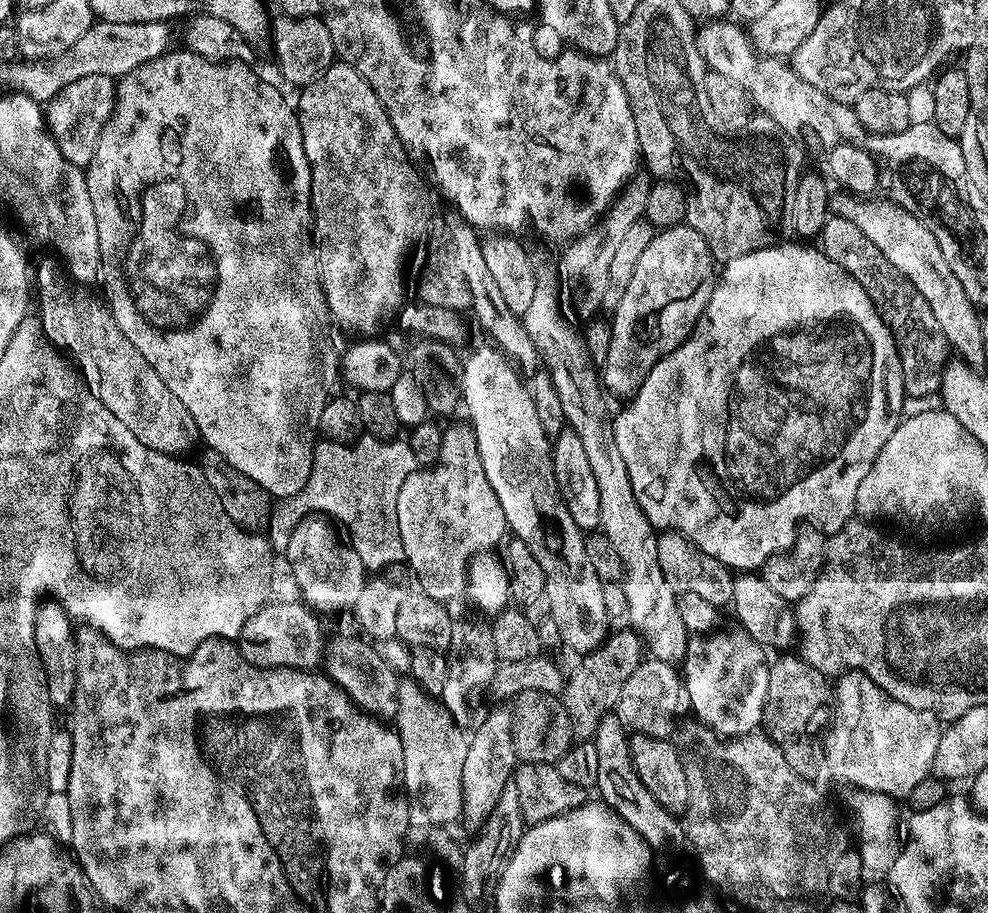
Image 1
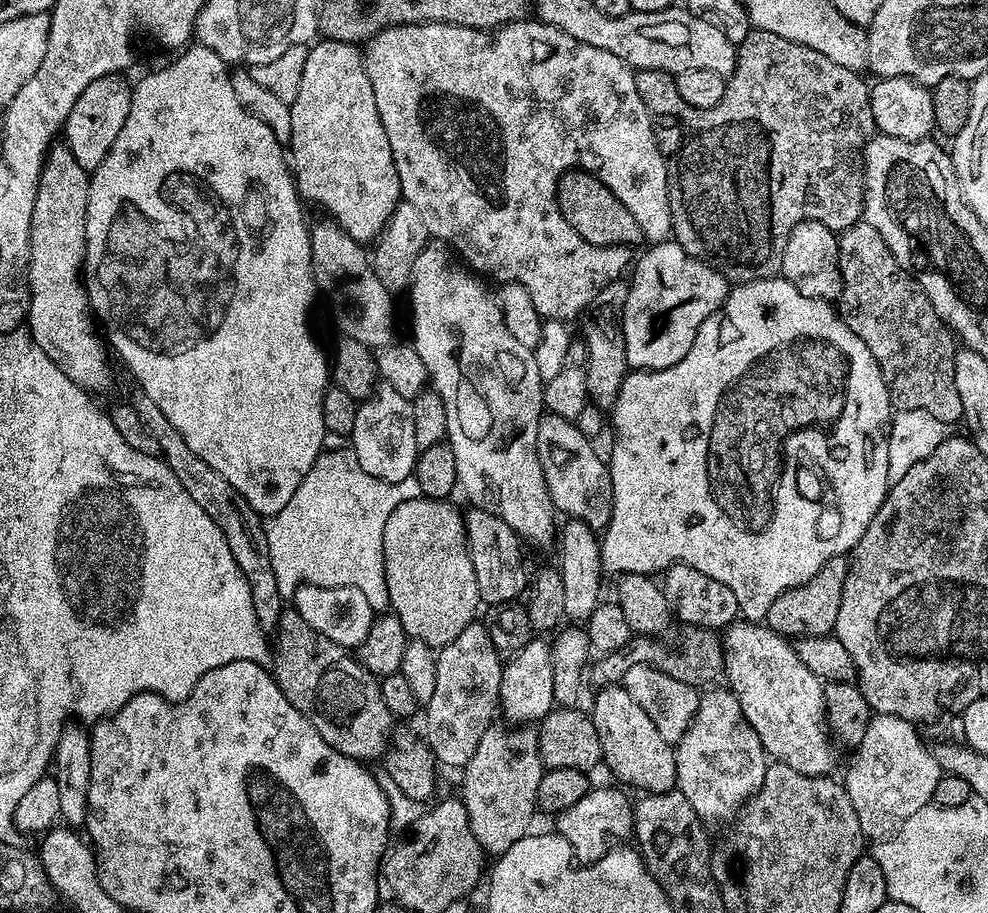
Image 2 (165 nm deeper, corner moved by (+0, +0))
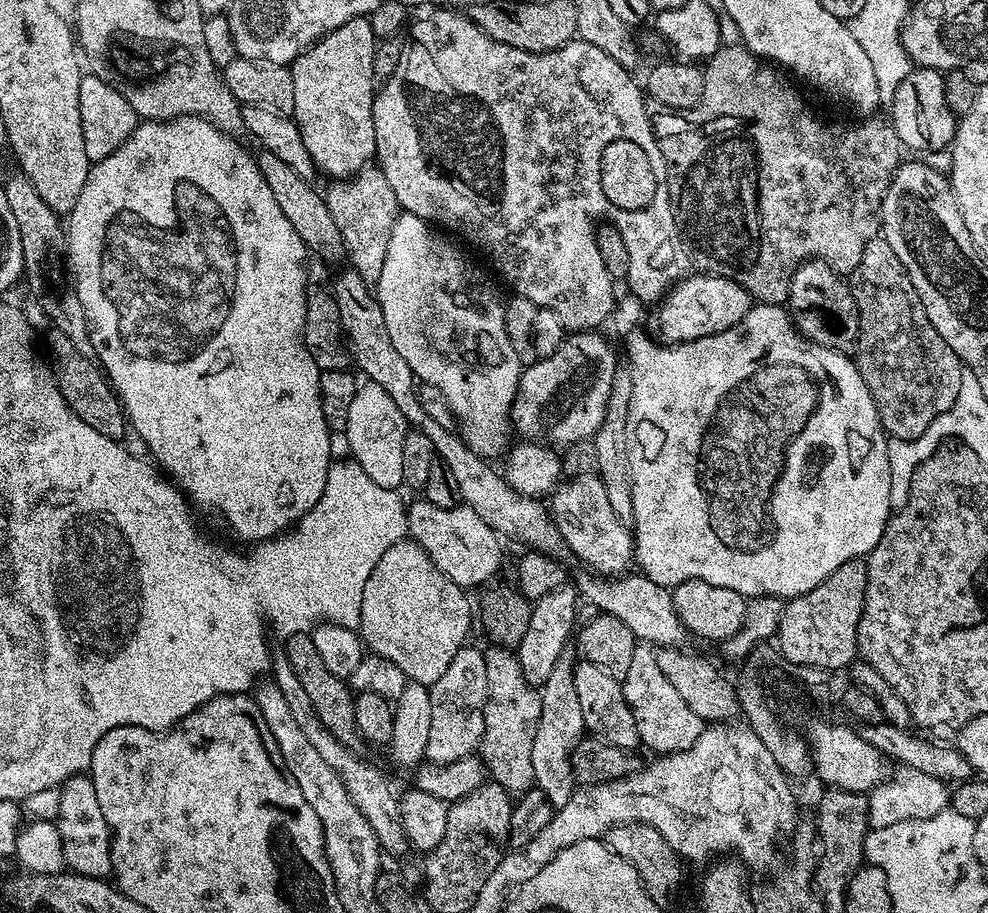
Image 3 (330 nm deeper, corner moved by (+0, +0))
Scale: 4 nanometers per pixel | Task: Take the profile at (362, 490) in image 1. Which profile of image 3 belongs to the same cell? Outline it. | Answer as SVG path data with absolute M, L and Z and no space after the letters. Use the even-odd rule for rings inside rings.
M351 458L339 460L337 459L329 464L328 473L326 474L326 486L322 490L322 498L318 498L315 506L301 520L297 520L295 525L289 528L287 532L282 532L278 536L273 536L271 540L265 540L255 545L256 553L252 556L252 564L256 567L256 584L254 580L254 588L258 593L258 603L266 613L271 627L273 624L278 631L284 632L285 637L311 633L312 629L321 622L340 624L343 628L353 630L359 629L360 615L362 614L362 590L366 590L366 578L370 578L370 570L374 570L378 558L382 558L382 554L386 554L386 550L390 550L390 546L394 546L398 541L405 539L408 531L406 500L399 496L401 493L395 488L378 486L378 482L374 482L374 478L370 478L370 474L366 474L366 470L362 470L362 466L357 464L355 460Z

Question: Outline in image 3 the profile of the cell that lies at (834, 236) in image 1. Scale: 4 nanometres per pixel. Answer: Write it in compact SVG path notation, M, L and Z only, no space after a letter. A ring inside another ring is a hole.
M877 238L868 243L866 250L862 250L862 260L850 273L850 287L860 319L860 336L856 339L854 359L866 382L866 390L870 390L870 398L874 398L880 424L889 437L900 442L914 442L942 413L952 409L966 369L958 354L946 346L946 338L934 330L934 322L930 322L918 298L918 290L914 290L910 274L902 262L898 262L898 254L890 250L890 242Z

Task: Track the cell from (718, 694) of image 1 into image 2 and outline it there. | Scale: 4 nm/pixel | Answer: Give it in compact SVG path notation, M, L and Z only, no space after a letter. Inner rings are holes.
M726 688L707 692L701 695L691 726L674 748L677 791L690 802L696 816L705 825L733 821L747 800L761 788L769 765L761 739L749 724L743 723L736 696Z

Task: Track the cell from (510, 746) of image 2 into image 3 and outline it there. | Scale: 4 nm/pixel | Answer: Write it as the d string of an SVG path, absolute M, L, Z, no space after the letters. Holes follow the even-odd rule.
M495 646L489 647L489 649L484 652L489 690L484 703L484 733L480 739L478 755L484 762L491 783L502 786L509 794L523 794L534 784L535 772L531 757L534 745L532 735L538 730L540 694L522 674L519 655L513 649Z

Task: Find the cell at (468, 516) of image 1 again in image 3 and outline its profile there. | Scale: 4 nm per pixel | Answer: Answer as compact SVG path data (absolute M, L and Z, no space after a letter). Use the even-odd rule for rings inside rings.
M411 539L398 541L370 570L366 590L362 590L362 614L358 635L369 653L384 656L413 684L431 686L442 678L460 648L465 647L468 631L474 628L474 604L468 601L469 593L456 585Z

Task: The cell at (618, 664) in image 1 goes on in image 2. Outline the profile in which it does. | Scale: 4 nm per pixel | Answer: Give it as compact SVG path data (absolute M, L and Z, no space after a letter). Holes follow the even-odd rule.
M683 625L678 638L678 648L674 650L664 644L658 638L637 637L629 640L626 646L618 651L605 653L591 663L588 670L588 680L596 688L608 687L612 684L620 684L627 670L631 666L650 665L651 668L661 669L663 673L668 673L672 678L685 682L695 688L705 687L706 683L719 678L724 667L724 647L721 635L715 630L702 627L690 627Z

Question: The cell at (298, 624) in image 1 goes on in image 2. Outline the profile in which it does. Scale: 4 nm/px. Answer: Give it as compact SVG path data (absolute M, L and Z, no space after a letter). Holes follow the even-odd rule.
M284 610L280 623L274 631L274 651L270 656L270 671L276 678L276 684L286 694L290 706L302 713L307 720L338 750L338 754L346 754L352 760L369 762L379 761L390 744L388 727L394 723L394 717L388 711L386 702L380 693L380 680L372 672L361 666L359 659L349 649L338 646L338 642L330 642L326 634L318 634L314 626L306 622L294 610Z

